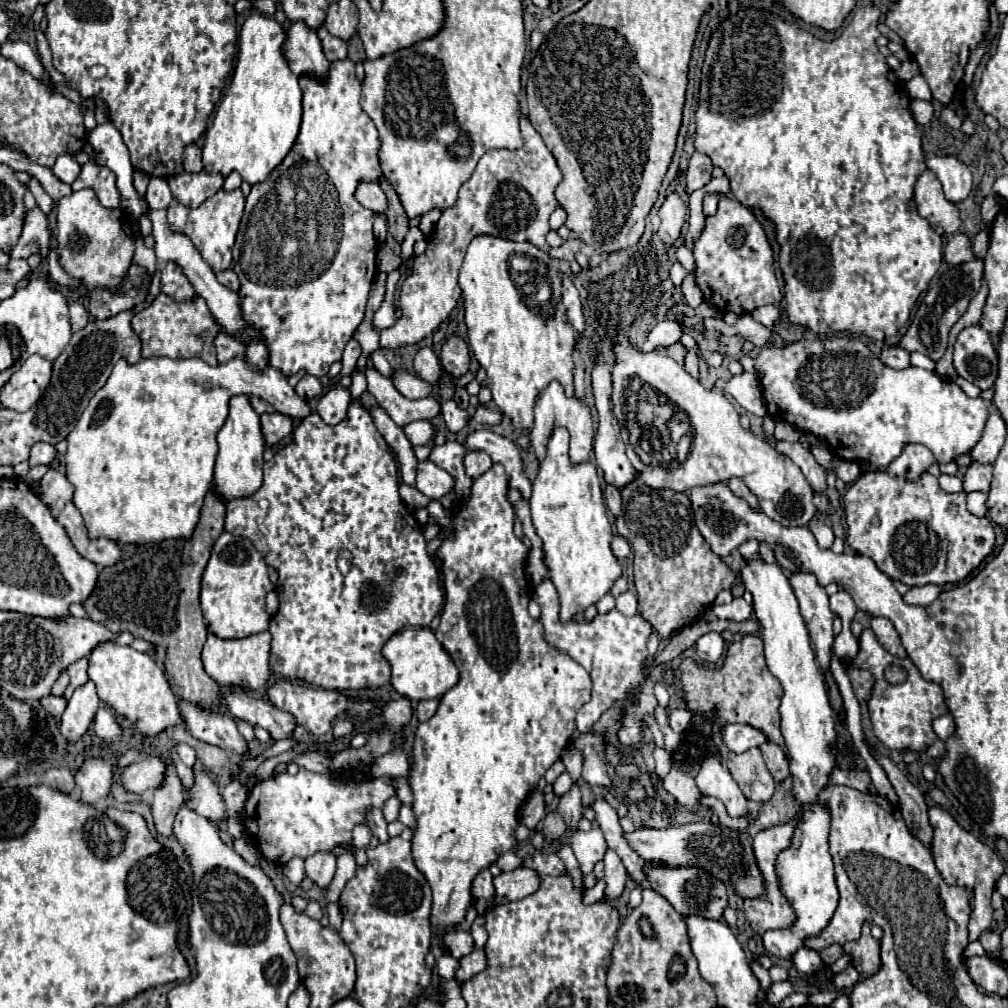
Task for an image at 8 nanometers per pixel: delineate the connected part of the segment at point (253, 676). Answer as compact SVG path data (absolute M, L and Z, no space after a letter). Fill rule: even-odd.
M213 632L207 634L207 642L203 646L203 666L205 672L223 686L241 686L257 690L261 688L269 678L269 632L259 632L247 638L235 638L235 640L223 640L215 636Z

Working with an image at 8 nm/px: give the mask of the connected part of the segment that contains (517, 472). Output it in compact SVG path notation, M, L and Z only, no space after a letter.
M477 430L467 436L467 448L469 450L483 450L491 456L491 460L497 464L503 464L509 476L509 486L519 490L523 500L529 502L531 498L531 482L525 474L519 448L507 440L505 436L491 432L491 430Z

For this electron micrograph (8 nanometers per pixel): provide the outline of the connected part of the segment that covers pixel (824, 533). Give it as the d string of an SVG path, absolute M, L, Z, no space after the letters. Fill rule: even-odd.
M821 518L813 520L813 522L809 524L809 530L813 532L813 536L815 536L815 540L817 540L817 546L819 546L821 550L829 550L829 548L833 546L833 540L835 540L833 530L831 530L831 526L827 526Z

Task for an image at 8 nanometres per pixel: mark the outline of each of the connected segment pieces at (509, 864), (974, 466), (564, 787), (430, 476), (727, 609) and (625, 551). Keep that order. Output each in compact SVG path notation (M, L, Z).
M509 850L509 852L505 852L505 854L501 854L501 856L497 858L497 866L499 866L503 872L511 872L511 870L515 870L519 864L521 864L521 858L519 858L513 850Z
M971 462L971 466L965 472L965 478L963 478L963 490L965 492L989 492L991 472L993 472L991 464Z
M563 772L563 774L555 780L555 784L553 784L553 792L555 792L555 796L563 796L563 794L567 794L567 792L571 790L571 786L573 786L571 776L569 776L567 772Z
M423 460L417 464L417 490L429 498L441 498L453 488L455 480L443 468Z
M733 598L729 604L713 604L711 612L717 620L733 620L733 622L745 622L751 618L751 604L747 604L743 598Z
M615 536L615 538L613 538L613 542L611 542L611 550L613 550L613 554L615 554L619 560L623 560L623 558L627 558L627 556L631 554L629 542L627 542L623 536Z

